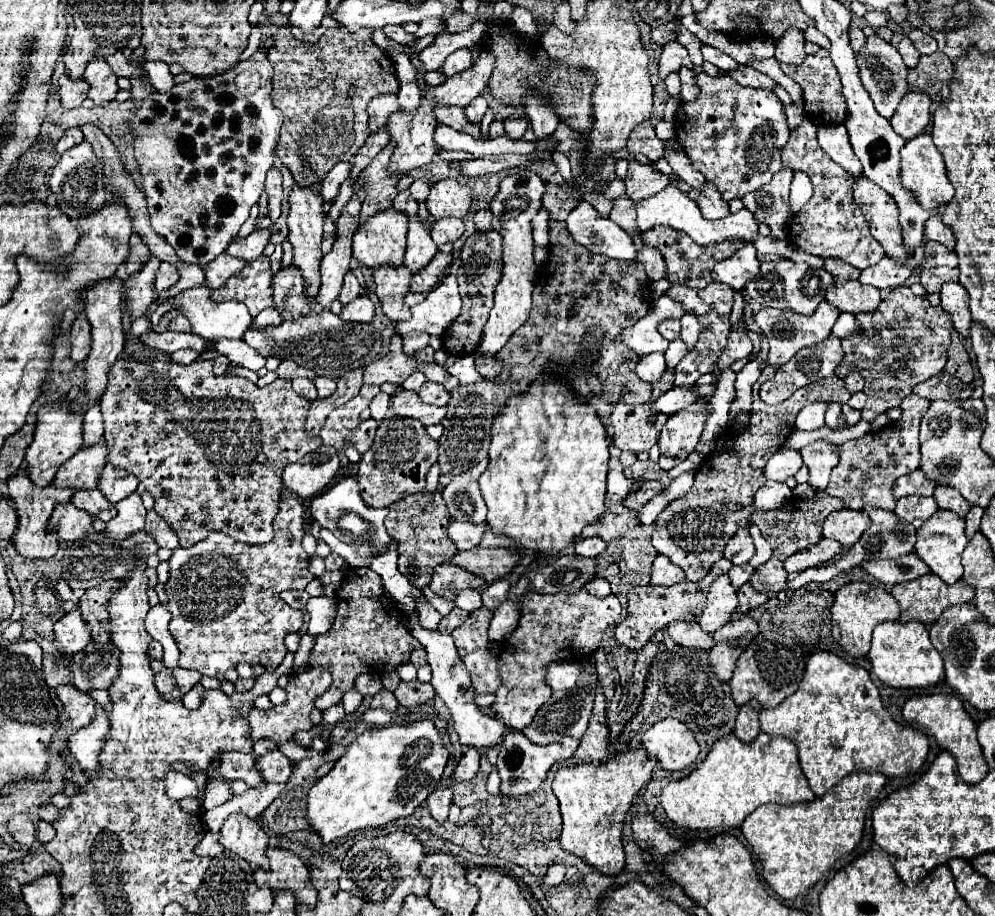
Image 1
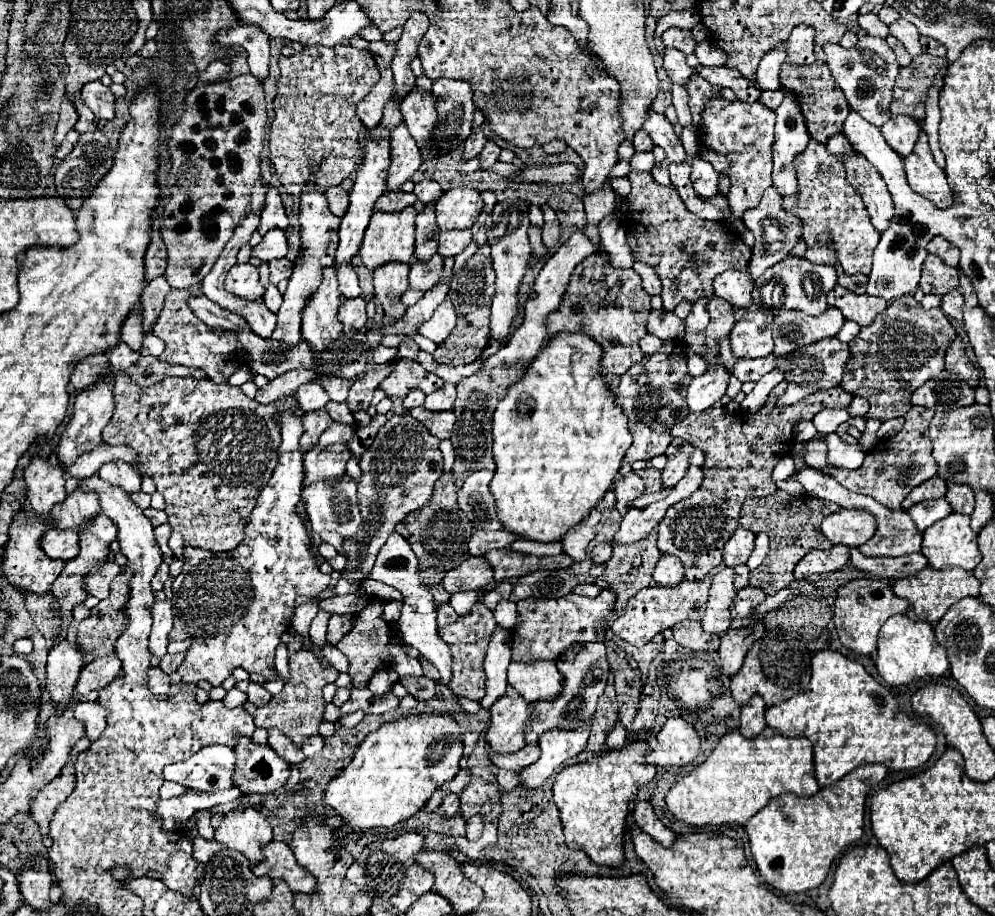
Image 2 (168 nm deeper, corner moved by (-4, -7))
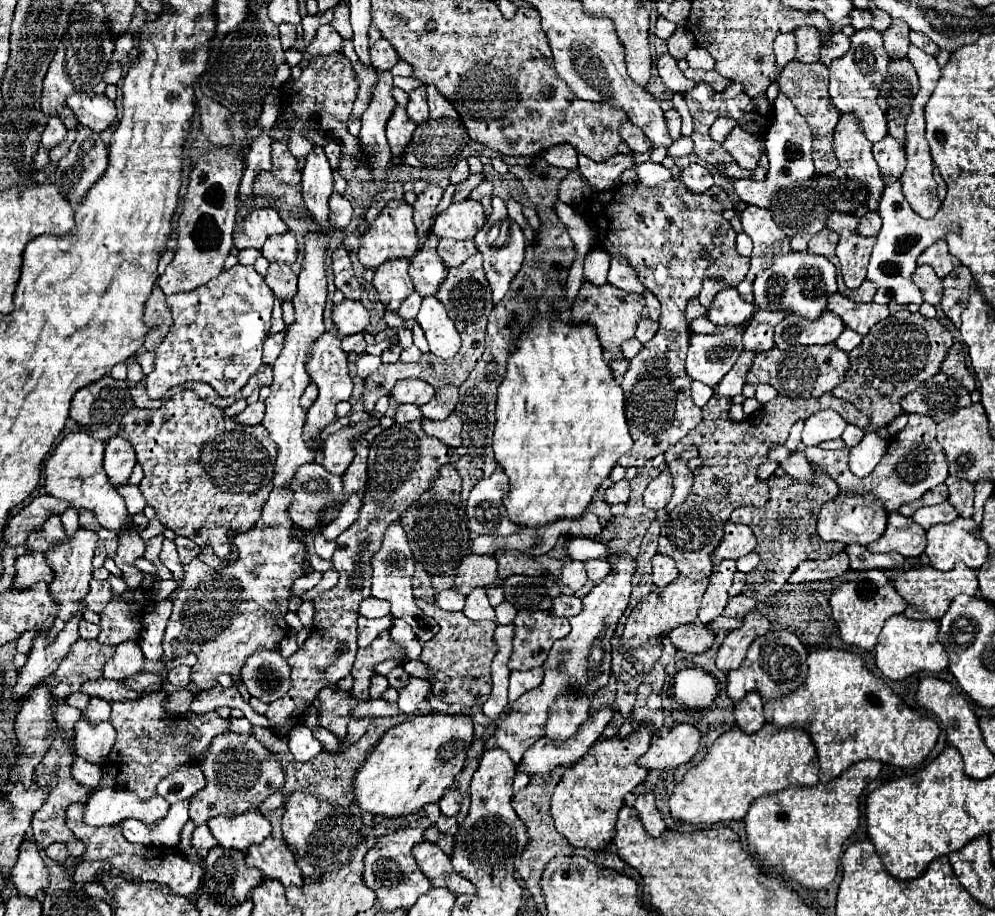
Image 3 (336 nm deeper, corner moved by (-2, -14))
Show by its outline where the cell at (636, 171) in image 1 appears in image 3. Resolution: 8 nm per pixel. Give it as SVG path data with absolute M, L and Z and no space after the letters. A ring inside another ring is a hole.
M576 169L566 175L558 197L564 203L582 201L588 205L588 215L592 223L596 221L598 245L608 253L620 251L636 269L640 283L662 303L658 333L630 361L630 369L622 379L626 421L634 447L618 463L622 467L644 467L644 463L676 445L702 419L702 409L690 397L692 377L684 367L690 335L690 327L684 321L684 307L688 299L698 297L704 279L720 279L720 271L724 271L724 281L736 287L750 269L750 257L740 255L736 259L736 231L722 219L722 211L732 209L734 203L716 185L704 193L692 193L678 179L656 187L634 183L592 193L584 187Z

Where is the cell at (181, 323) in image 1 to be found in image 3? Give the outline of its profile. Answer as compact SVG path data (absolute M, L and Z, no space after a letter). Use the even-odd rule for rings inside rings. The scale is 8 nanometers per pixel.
M238 263L232 269L223 270L206 285L196 287L188 293L170 295L166 301L172 311L172 327L155 352L154 371L146 377L148 395L152 399L160 399L170 387L182 385L186 381L204 381L212 385L220 397L228 397L240 391L250 375L254 375L256 369L262 365L262 341L270 333L274 295L266 281L254 271L252 265Z

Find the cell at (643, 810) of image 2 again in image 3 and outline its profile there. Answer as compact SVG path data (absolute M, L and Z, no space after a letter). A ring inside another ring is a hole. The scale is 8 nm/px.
M648 791L648 793L640 793L636 797L636 803L634 803L634 809L638 811L640 815L640 821L644 823L644 829L650 831L652 837L658 837L660 833L666 831L666 823L664 819L660 817L656 805L654 805L654 793Z

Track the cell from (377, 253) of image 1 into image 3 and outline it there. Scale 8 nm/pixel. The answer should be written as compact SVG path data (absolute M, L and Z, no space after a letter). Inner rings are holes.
M390 201L382 209L382 213L370 223L360 241L362 243L358 251L358 261L368 269L376 269L388 259L412 259L412 255L416 255L418 251L418 237L412 223L412 207L406 201Z

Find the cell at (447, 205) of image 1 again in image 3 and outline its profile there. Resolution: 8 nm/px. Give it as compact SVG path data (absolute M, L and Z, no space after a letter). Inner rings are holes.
M464 199L452 203L446 211L442 211L434 225L432 233L438 237L452 237L452 239L474 239L474 235L484 225L484 209L474 199Z

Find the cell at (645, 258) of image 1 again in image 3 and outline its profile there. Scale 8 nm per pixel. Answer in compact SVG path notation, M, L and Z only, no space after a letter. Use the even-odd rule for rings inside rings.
M646 289L644 291L644 295L642 295L644 299L646 299L646 309L648 309L648 315L650 315L650 319L658 319L660 317L660 301Z

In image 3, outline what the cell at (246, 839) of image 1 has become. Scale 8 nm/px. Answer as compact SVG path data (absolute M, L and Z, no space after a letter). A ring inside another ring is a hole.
M246 811L232 817L220 815L210 819L208 827L222 847L238 849L242 853L246 853L250 845L264 841L272 833L268 819L256 811Z

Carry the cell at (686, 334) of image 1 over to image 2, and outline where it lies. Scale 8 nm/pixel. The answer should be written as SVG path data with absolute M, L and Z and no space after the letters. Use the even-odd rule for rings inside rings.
M700 298L700 300L696 300L694 304L692 304L692 312L690 312L690 316L688 316L688 320L686 320L686 330L692 330L692 332L702 332L702 330L706 330L706 326L708 326L708 300L710 298Z

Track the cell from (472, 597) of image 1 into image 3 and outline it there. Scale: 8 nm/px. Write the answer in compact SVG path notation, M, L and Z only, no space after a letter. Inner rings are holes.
M454 589L436 593L436 605L440 609L446 609L446 611L462 611L464 609L464 601L466 601L466 597L456 593Z

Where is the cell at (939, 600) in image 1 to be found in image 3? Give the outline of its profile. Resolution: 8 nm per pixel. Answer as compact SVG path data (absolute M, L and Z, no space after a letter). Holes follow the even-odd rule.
M956 563L956 567L952 571L946 571L946 573L938 571L930 565L922 565L922 567L912 567L912 569L904 571L902 575L898 575L898 579L894 581L894 589L908 603L908 609L904 611L904 615L908 619L938 621L944 617L944 613L948 611L948 607L956 595L960 595L960 593L976 595L978 579L976 579L976 571L970 567L964 567L964 563Z

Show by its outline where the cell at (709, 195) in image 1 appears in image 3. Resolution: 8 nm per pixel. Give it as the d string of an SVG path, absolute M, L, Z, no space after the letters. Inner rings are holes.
M698 163L688 165L688 167L682 171L680 179L682 179L682 183L684 183L690 191L694 191L694 193L702 193L702 191L706 191L706 189L710 189L710 187L714 185L714 179L712 179L710 171L704 169L704 167L698 165Z

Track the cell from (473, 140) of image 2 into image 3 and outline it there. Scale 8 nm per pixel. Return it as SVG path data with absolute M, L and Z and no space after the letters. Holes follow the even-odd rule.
M458 163L458 165L452 169L452 173L450 173L450 183L460 183L460 181L464 181L468 175L470 175L468 163Z

